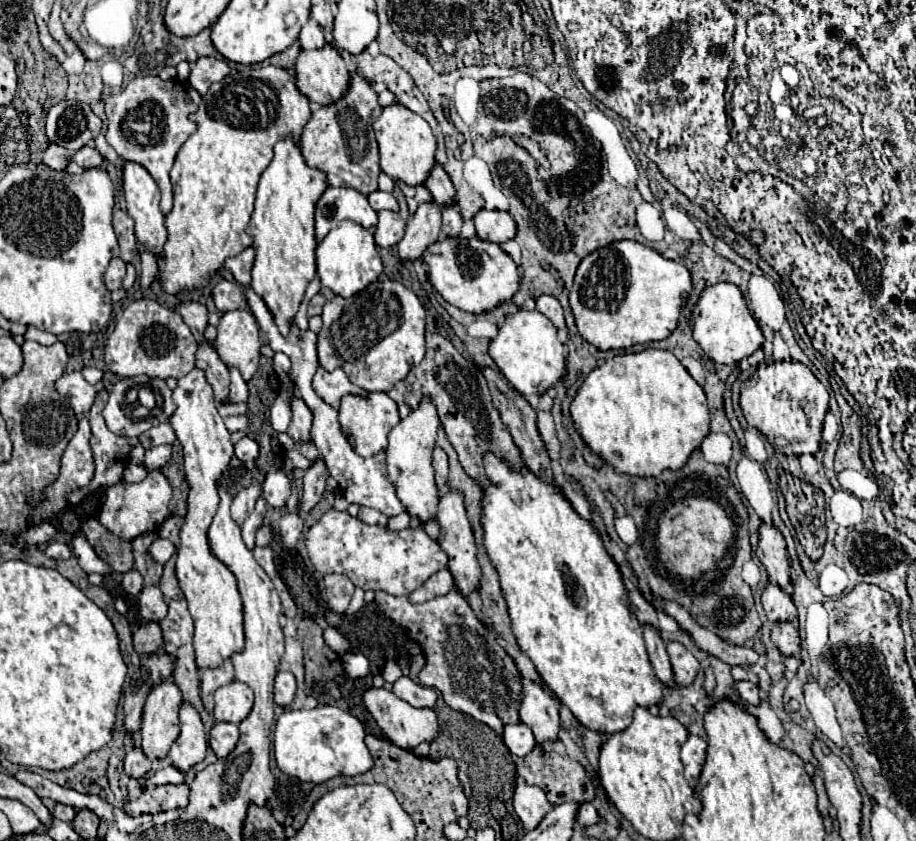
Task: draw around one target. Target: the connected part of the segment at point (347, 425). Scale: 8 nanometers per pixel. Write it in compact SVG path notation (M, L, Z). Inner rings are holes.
M369 393L365 397L361 395L343 395L341 407L339 407L339 425L347 441L351 443L353 451L361 457L371 457L387 447L387 435L389 431L401 421L397 403L387 393Z

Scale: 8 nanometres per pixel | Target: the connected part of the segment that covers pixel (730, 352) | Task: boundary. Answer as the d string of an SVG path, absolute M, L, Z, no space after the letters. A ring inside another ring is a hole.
M717 283L707 287L695 305L693 321L693 339L713 363L735 365L763 345L763 333L753 315L749 313L743 293L737 285Z

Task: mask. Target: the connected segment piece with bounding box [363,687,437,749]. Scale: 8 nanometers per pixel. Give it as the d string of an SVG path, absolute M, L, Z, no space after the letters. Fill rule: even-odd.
M371 687L363 695L363 703L367 711L373 715L381 731L395 741L395 745L403 749L415 749L423 741L433 741L437 733L437 715L431 709L415 709L407 701L399 699L395 693L387 691L385 687Z

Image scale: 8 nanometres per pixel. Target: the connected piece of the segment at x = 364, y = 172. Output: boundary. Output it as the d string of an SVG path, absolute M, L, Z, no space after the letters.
M353 73L345 97L333 105L315 107L309 123L305 125L301 147L307 165L327 173L329 185L333 187L349 187L363 195L373 193L377 189L377 177L381 173L377 141L373 133L373 123L379 113L381 105L377 103L377 93L373 91L371 83Z

